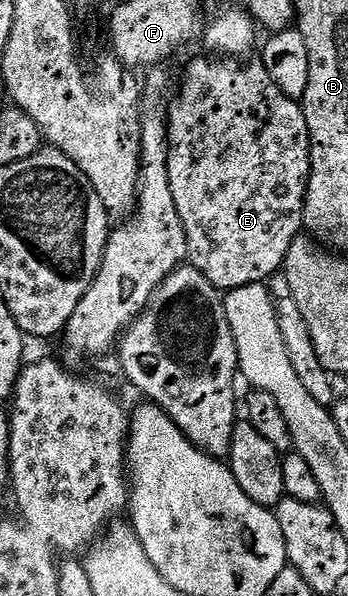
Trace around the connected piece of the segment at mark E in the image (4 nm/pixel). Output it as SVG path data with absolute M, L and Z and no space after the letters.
M212 55L196 57L184 69L184 82L180 85L180 94L172 105L172 114L167 114L168 133L168 178L170 191L174 195L174 207L182 219L188 244L188 261L209 283L221 291L258 285L267 282L275 273L281 272L284 260L290 251L290 243L301 236L304 229L304 196L308 190L308 176L312 170L312 140L308 134L306 115L299 100L288 97L270 79L266 67L259 60L245 63L240 59L217 59Z

